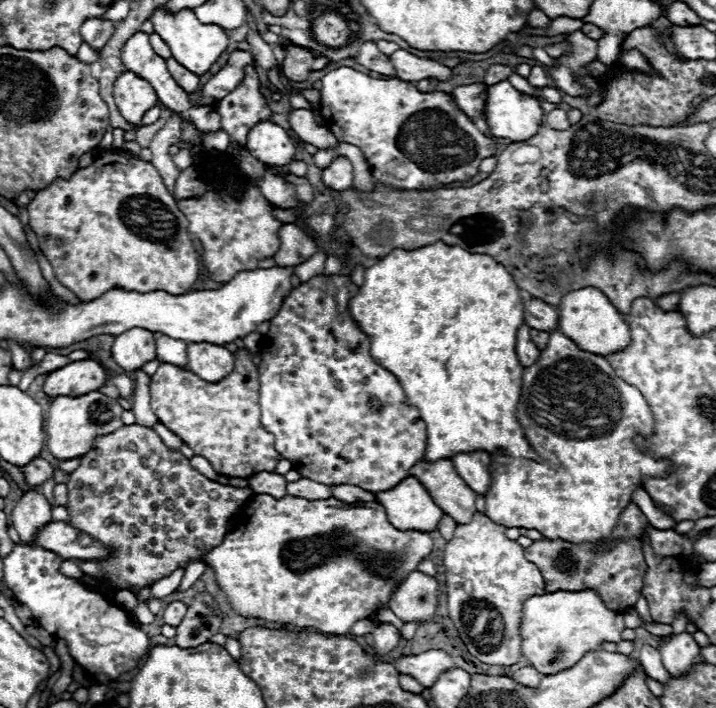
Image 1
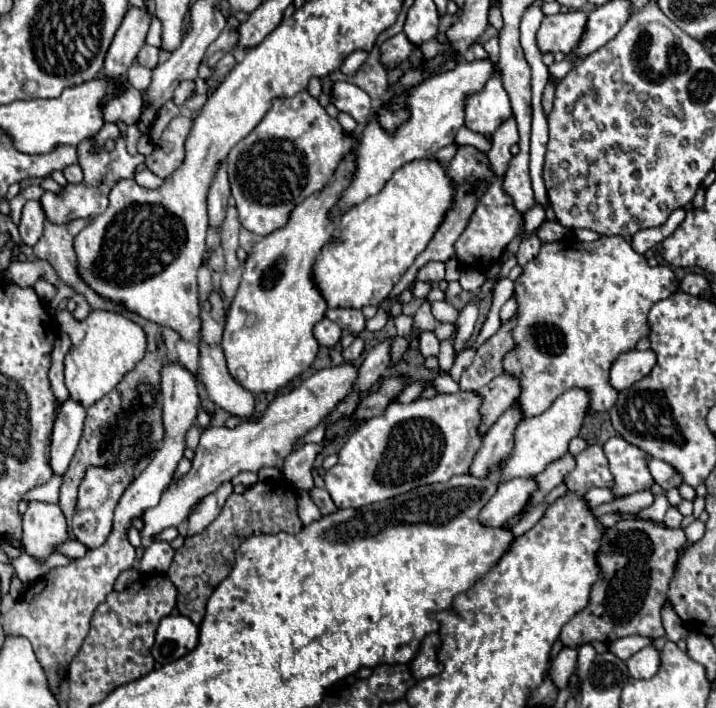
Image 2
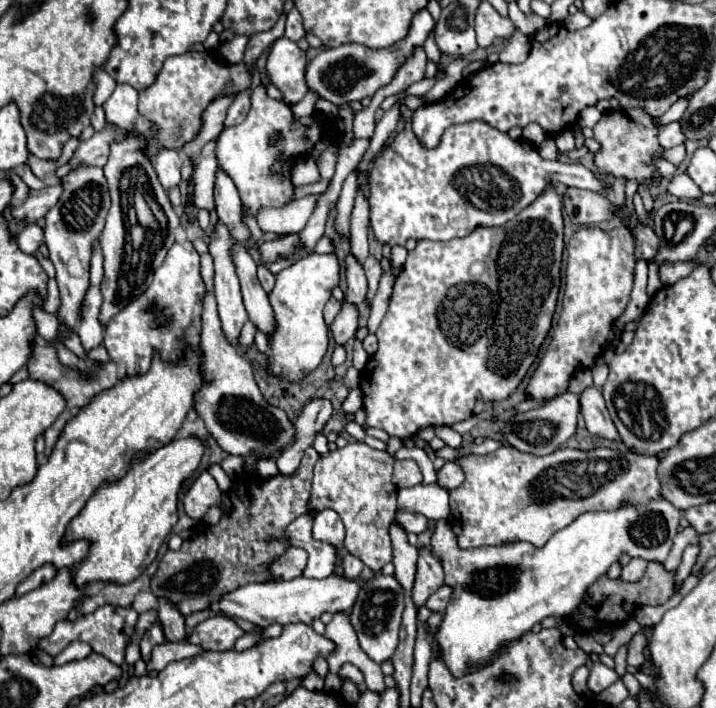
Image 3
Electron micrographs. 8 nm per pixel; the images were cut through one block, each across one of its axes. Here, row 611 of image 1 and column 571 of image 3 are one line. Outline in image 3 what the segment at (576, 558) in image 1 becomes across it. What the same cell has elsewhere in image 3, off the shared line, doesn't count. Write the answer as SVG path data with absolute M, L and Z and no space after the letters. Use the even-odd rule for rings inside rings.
M650 562L646 568L646 574L638 582L624 582L622 578L612 580L604 574L586 590L578 608L568 616L568 622L576 632L592 632L592 630L602 630L602 628L616 630L634 614L638 606L666 604L668 598L676 592L674 578L676 578L676 572L668 572L664 564L660 562Z

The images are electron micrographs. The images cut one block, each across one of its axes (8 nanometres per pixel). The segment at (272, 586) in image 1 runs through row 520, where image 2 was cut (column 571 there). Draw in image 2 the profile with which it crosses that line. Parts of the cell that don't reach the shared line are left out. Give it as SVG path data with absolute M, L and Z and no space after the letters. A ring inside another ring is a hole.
M600 236L594 242L576 242L566 246L564 242L552 242L540 248L540 254L524 266L524 274L514 282L516 290L516 326L512 330L514 346L504 354L504 372L518 380L520 396L516 404L522 418L542 414L552 402L570 388L582 388L590 394L588 414L606 412L616 402L618 392L608 384L608 372L612 360L620 352L628 352L636 342L648 336L648 312L650 308L678 290L678 282L668 266L652 268L648 260L634 252L622 236Z

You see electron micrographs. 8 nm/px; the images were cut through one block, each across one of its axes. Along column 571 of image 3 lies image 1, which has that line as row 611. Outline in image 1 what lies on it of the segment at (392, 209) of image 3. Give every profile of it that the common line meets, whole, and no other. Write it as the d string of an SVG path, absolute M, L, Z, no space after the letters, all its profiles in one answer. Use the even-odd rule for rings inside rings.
M172 602L164 608L164 622L170 626L180 624L184 616L186 616L186 604L182 604L182 602Z

